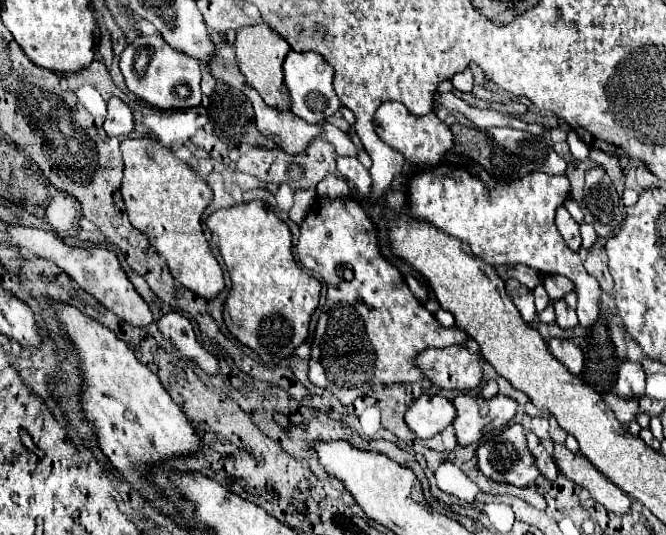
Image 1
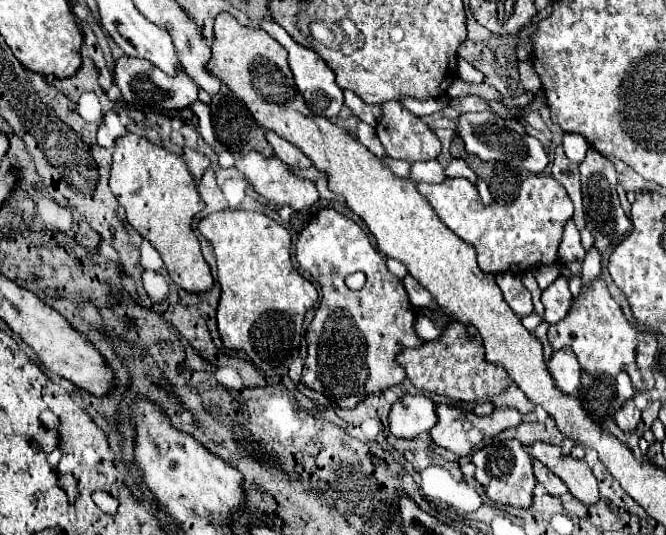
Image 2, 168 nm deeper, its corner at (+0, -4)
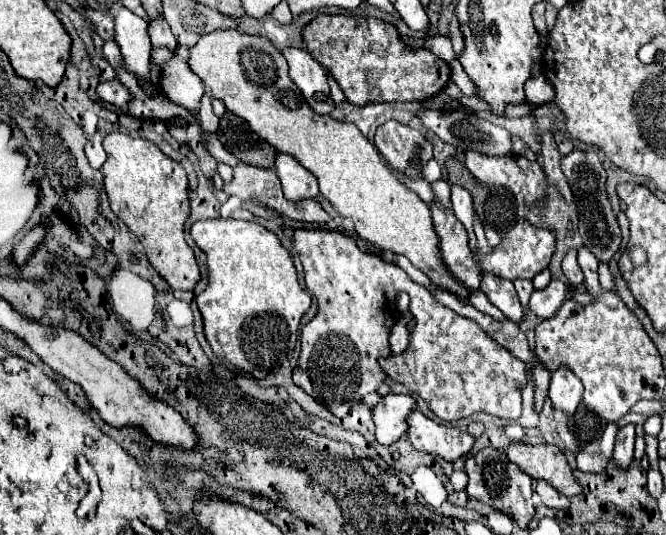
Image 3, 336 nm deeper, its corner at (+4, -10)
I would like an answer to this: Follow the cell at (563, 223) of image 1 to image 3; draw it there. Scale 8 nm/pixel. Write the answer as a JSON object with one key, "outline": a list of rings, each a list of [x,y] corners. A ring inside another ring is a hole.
{"outline":[[[572,249],[566,253],[564,261],[562,261],[562,271],[566,275],[566,279],[570,281],[570,285],[576,285],[576,283],[582,283],[582,271],[580,271],[580,265],[576,261],[576,255],[578,251]]]}

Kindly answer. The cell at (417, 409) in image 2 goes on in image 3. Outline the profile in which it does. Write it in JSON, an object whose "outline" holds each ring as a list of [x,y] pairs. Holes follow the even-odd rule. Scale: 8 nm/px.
{"outline":[[[386,395],[372,409],[376,439],[382,445],[392,445],[408,433],[408,415],[416,409],[416,401],[410,395]]]}

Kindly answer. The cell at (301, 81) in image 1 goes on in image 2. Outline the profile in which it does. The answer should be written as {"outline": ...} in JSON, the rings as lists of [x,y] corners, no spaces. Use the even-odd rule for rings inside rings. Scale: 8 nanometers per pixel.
{"outline":[[[264,19],[264,21],[260,23],[260,27],[262,27],[264,31],[268,31],[268,33],[288,51],[288,63],[290,63],[290,69],[292,69],[292,73],[294,73],[298,91],[302,93],[302,97],[304,97],[304,101],[308,103],[308,107],[312,109],[312,113],[314,113],[314,115],[324,115],[324,117],[334,117],[334,115],[338,115],[338,111],[340,111],[340,107],[342,107],[342,103],[344,103],[344,97],[342,97],[342,89],[340,89],[340,87],[336,85],[336,81],[334,81],[332,69],[328,69],[328,65],[326,65],[312,49],[308,49],[308,47],[296,43],[278,23]]]}

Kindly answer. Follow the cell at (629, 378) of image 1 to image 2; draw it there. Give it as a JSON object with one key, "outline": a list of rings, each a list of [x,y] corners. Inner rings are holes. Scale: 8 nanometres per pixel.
{"outline":[[[632,399],[630,401],[626,401],[624,405],[622,405],[622,409],[614,415],[614,419],[616,419],[616,425],[624,431],[624,433],[632,433],[634,429],[636,429],[636,425],[640,423],[640,409],[632,403]]]}

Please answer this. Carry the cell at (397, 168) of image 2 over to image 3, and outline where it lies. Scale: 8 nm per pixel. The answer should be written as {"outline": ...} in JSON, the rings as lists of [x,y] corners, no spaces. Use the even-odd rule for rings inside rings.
{"outline":[[[430,159],[430,161],[422,167],[422,177],[424,177],[428,183],[440,179],[440,165],[438,165],[434,159]]]}

